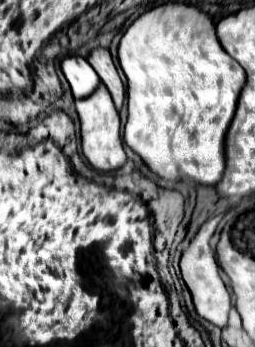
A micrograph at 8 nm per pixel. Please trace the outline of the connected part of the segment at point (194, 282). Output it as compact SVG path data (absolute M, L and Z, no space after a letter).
M213 216L211 220L207 220L201 230L197 232L197 236L191 240L189 248L183 252L181 256L181 276L193 296L193 304L195 304L195 310L201 318L205 318L207 322L215 324L217 328L225 328L227 326L227 320L229 320L229 310L231 310L231 296L221 280L221 274L219 274L219 264L211 252L211 246L209 246L209 240L219 224L221 216Z

